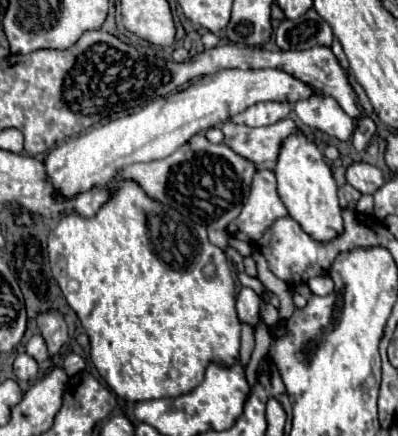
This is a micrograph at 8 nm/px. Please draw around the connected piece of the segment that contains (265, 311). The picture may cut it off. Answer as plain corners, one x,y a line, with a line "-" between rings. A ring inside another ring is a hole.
261,303
261,317
263,317
263,323
265,323
267,327
275,327
275,325
279,325
277,309
271,307
269,303

